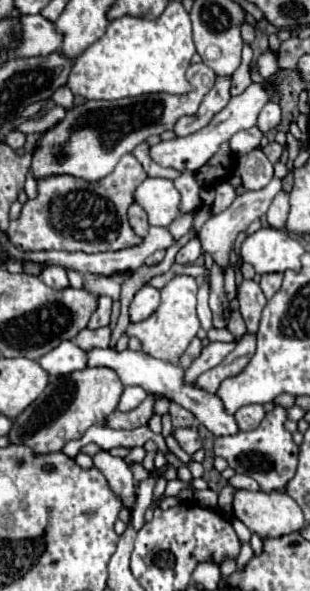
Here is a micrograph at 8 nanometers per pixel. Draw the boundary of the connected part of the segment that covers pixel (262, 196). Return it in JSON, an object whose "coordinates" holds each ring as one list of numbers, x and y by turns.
{"coordinates":[[271,179,271,183,269,183,265,189,247,191,245,195,237,197,223,213,209,217,209,221,203,225,201,237,199,237,199,239,201,239,201,245,203,245,203,251,209,253,209,255,213,257,213,261,219,263,219,265,225,269,227,263,229,263,231,245,235,243,237,235,239,235,241,231,245,231,253,219,259,219,259,217,263,217,263,215,267,213,267,209,269,209,269,205,271,205,273,197,275,197,279,191,281,191,281,181,279,181,279,179]]}

